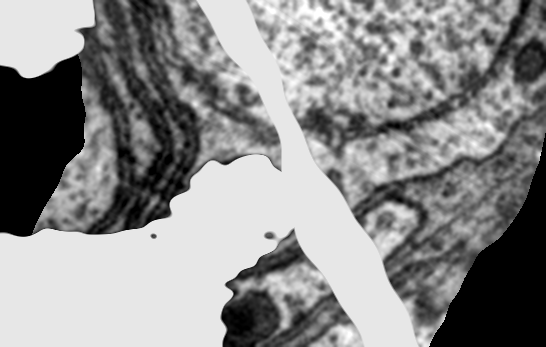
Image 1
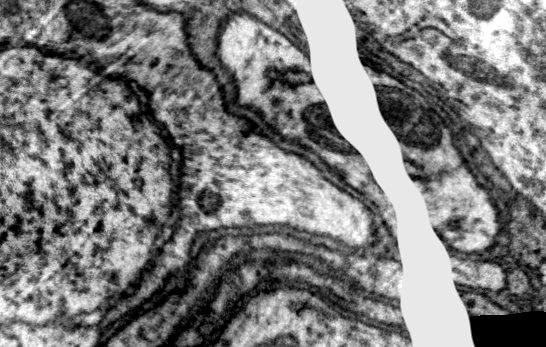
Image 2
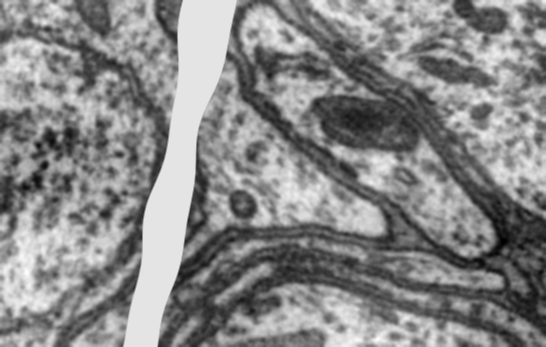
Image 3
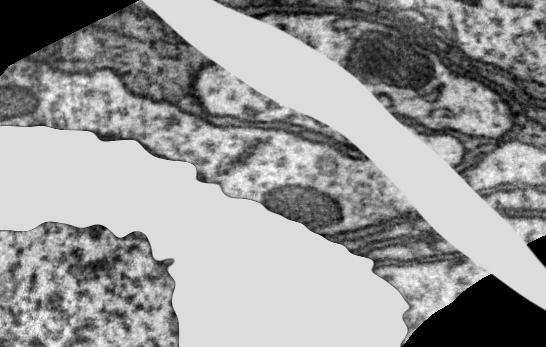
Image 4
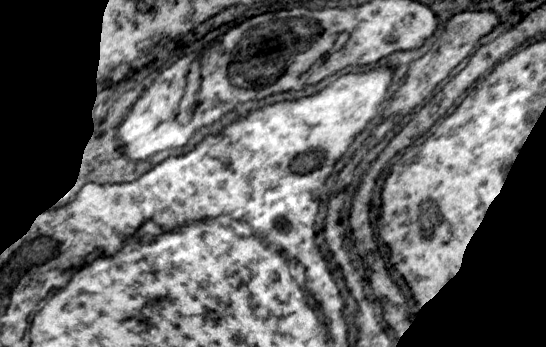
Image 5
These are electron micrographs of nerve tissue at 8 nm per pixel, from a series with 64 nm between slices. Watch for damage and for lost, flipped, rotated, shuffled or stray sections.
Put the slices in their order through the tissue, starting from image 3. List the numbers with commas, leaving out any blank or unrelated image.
3, 2, 5, 4, 1

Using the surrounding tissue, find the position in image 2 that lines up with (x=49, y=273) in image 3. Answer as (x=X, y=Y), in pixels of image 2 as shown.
(x=78, y=273)

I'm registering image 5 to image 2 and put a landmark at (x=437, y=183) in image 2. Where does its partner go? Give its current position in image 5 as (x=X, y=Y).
(x=348, y=40)

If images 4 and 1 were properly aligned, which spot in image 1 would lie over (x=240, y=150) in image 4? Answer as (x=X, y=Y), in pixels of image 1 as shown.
(x=341, y=182)

